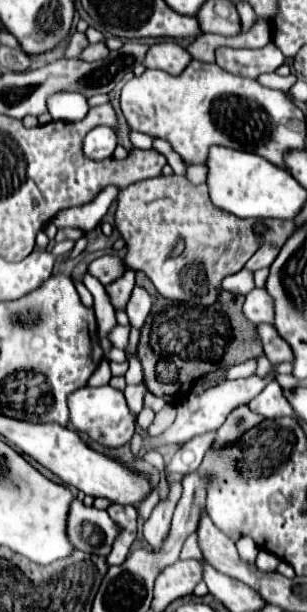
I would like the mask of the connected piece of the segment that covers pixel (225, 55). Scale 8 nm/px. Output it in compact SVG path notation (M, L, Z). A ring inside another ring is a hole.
M268 43L262 49L230 49L230 47L216 49L216 63L222 69L250 79L256 79L262 73L276 71L284 61L286 59L282 51L274 43Z

